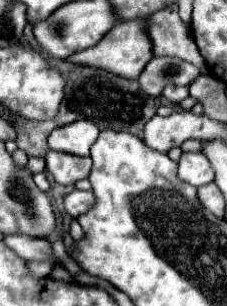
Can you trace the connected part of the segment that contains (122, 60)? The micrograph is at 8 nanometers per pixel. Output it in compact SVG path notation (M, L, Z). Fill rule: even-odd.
M131 19L117 23L95 47L83 49L81 53L71 55L73 63L89 63L91 67L105 67L115 75L125 75L127 79L137 79L145 65L153 59L153 43L147 35L147 19Z

